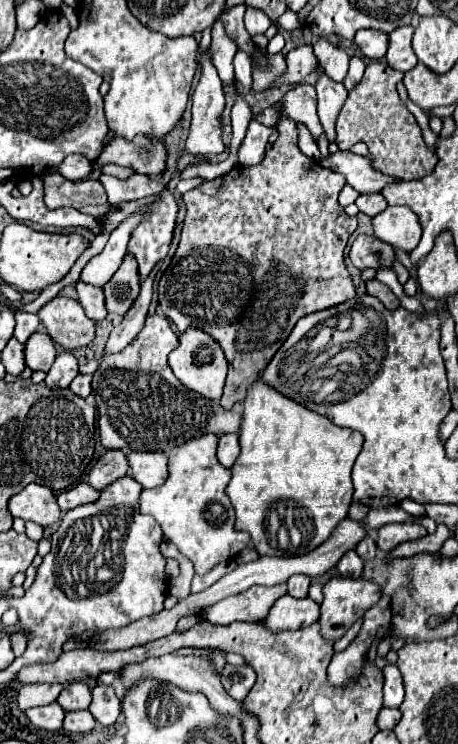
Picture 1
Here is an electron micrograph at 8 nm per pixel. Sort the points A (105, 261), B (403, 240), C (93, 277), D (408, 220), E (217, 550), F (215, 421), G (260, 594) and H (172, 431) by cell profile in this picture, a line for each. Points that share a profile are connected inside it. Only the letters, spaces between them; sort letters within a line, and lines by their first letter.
A C
B D
E
F H
G

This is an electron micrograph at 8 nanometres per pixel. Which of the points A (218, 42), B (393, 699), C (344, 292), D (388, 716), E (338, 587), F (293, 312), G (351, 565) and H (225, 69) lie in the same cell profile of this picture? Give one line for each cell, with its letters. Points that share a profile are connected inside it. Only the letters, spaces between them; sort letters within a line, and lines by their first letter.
A H
B
C F
D
E
G

